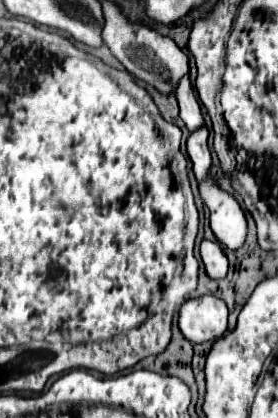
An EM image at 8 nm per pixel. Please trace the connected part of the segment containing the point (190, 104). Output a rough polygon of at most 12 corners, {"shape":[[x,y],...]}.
{"shape":[[189,75],[181,77],[175,97],[187,129],[203,123]]}

